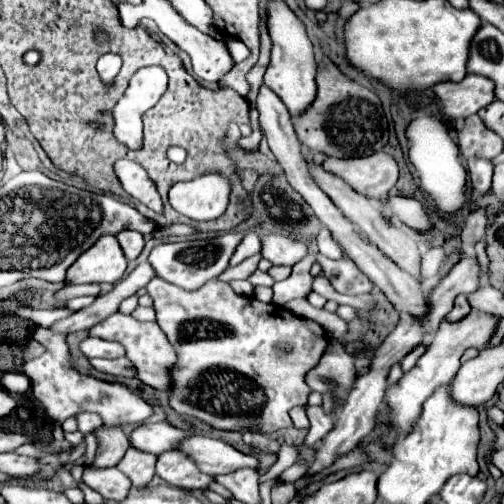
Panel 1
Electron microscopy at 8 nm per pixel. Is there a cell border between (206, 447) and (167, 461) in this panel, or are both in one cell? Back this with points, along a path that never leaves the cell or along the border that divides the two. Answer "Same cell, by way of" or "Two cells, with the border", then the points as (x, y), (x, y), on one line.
Two cells, with the border (174, 449), (176, 451), (184, 452), (197, 465), (197, 468), (201, 472), (204, 472), (205, 474), (211, 475), (213, 477)

